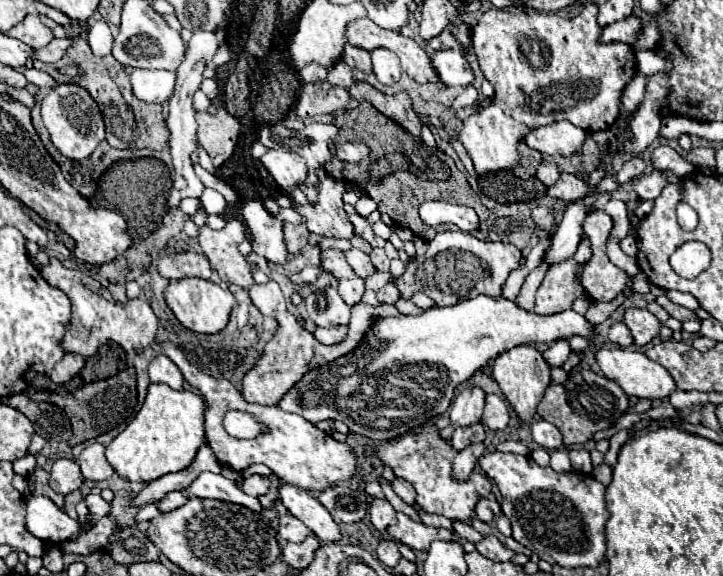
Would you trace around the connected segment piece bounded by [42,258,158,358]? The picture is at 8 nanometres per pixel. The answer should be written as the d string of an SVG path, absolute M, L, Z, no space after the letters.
M50 258L50 262L42 268L42 278L46 278L46 282L50 282L50 286L62 290L72 302L72 316L68 322L66 334L60 342L60 346L66 352L76 352L76 354L82 354L84 358L88 358L108 340L120 344L124 350L136 350L136 352L140 352L142 348L146 348L154 342L158 320L146 300L138 298L138 300L128 300L126 304L106 300L104 296L86 288L80 282L78 272L62 266L62 262L58 258Z

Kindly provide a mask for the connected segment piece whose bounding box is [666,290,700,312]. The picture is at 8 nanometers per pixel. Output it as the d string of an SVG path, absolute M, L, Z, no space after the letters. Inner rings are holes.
M670 290L670 292L666 292L666 294L668 294L668 298L670 298L670 300L674 302L674 304L690 308L690 310L694 310L694 312L696 312L696 310L700 308L698 300L696 300L696 298L694 298L694 296L689 293L682 293L676 290Z

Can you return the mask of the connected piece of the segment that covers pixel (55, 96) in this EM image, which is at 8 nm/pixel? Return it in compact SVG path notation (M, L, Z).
M60 84L48 92L48 96L42 100L42 122L50 134L52 144L60 150L62 156L70 160L88 158L104 140L104 122L100 110L92 96L76 84Z

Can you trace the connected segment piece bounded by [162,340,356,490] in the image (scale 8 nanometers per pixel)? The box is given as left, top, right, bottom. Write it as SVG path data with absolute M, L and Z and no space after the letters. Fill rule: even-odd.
M170 340L162 342L162 352L180 368L186 382L204 396L206 440L222 464L232 466L234 470L246 470L248 466L260 462L260 464L266 464L270 470L274 470L282 482L298 486L302 490L324 490L330 484L350 480L356 474L356 464L354 464L356 456L350 454L348 446L342 442L336 442L330 434L318 430L314 424L306 422L302 416L288 414L280 410L278 406L260 406L260 404L246 402L242 394L228 380L212 378L208 374L202 374L196 366L192 366L186 360L184 350ZM228 410L246 410L254 414L260 422L266 422L270 426L270 432L252 440L236 440L228 436L226 430L222 428L222 418Z

